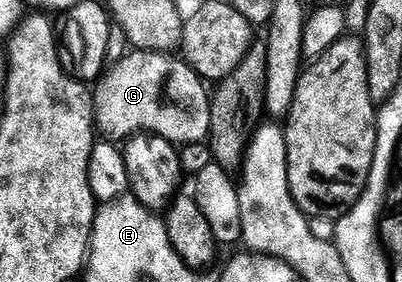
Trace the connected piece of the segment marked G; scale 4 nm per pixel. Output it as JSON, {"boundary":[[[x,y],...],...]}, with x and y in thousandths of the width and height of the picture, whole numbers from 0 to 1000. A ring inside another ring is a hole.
{"boundary":[[[331,181],[323,191],[323,202],[306,206],[281,248],[274,241],[239,291],[241,316],[236,301],[229,319],[239,454],[249,468],[254,457],[271,486],[301,486],[299,493],[318,493],[336,472],[393,472],[405,493],[430,504],[443,521],[458,521],[458,514],[475,507],[495,511],[500,500],[495,475],[485,472],[475,486],[465,472],[455,475],[453,465],[465,461],[468,450],[485,457],[495,440],[500,450],[517,447],[530,404],[522,319],[510,319],[507,298],[485,316],[483,294],[468,287],[450,262],[473,255],[470,230],[458,209],[443,209],[438,199],[430,206],[430,195],[420,188],[376,188],[368,181]]]}

